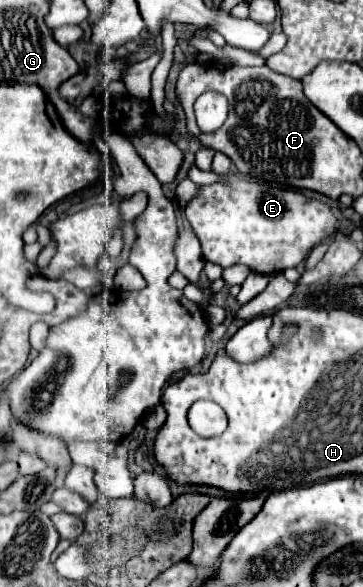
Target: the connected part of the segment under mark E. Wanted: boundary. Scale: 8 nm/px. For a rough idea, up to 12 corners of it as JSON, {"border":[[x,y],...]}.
{"border":[[241,177],[185,207],[203,257],[273,275],[341,229],[323,201]]}

